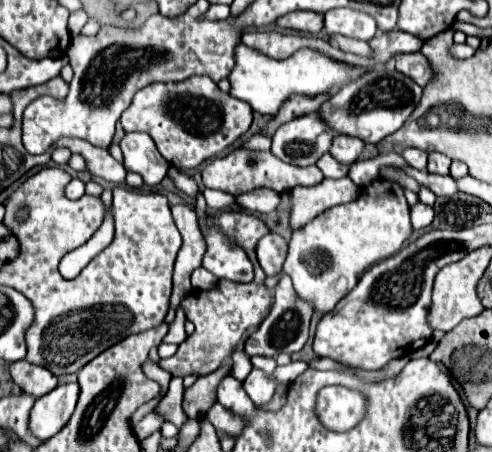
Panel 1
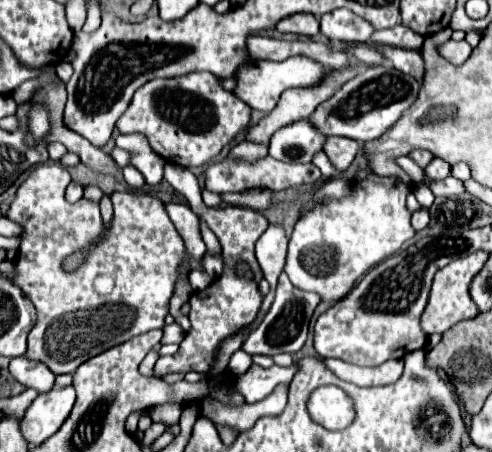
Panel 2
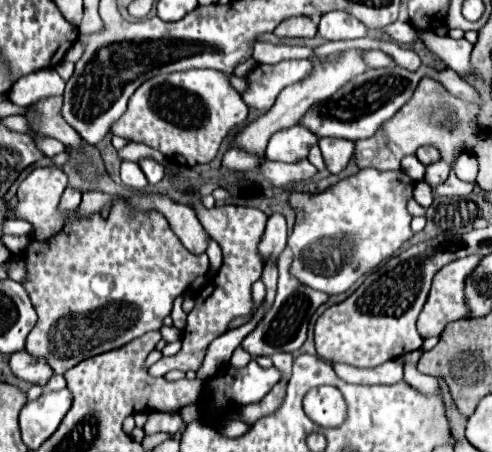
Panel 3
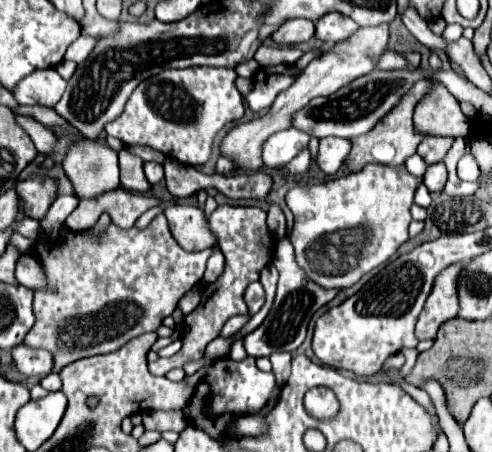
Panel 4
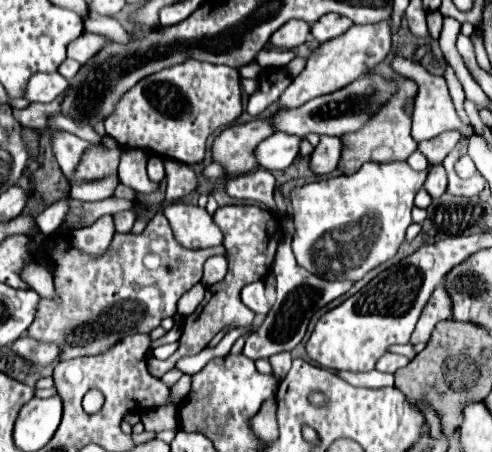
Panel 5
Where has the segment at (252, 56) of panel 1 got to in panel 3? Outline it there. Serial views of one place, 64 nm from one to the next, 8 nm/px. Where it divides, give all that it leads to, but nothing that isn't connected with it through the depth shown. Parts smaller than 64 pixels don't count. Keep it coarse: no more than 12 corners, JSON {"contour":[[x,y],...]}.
{"contour":[[310,60],[258,64],[242,100],[270,110],[278,94],[312,72]]}

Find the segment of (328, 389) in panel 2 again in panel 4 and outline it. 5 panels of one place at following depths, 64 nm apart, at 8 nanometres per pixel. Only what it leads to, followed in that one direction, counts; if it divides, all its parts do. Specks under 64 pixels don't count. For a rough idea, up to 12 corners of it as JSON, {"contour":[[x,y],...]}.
{"contour":[[325,387],[306,392],[304,406],[318,420],[340,410],[336,394]]}

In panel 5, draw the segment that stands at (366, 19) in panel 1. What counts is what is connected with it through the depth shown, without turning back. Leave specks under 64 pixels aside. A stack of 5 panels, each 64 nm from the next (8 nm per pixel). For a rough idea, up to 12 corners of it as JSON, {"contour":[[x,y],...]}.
{"contour":[[324,14],[312,24],[312,36],[328,42],[352,28],[352,20]]}

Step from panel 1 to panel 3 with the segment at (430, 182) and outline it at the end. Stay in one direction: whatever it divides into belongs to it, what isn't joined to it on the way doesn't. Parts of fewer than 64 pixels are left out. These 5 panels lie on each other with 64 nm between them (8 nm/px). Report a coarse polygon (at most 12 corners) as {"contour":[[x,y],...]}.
{"contour":[[451,168],[446,182],[434,190],[440,196],[464,198],[472,184],[456,180]]}

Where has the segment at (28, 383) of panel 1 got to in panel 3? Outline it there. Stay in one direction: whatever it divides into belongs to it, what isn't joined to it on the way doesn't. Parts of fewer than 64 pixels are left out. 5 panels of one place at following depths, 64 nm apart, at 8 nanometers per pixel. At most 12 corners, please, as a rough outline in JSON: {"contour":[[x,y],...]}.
{"contour":[[10,356],[20,380],[42,388],[54,376],[44,358]]}

